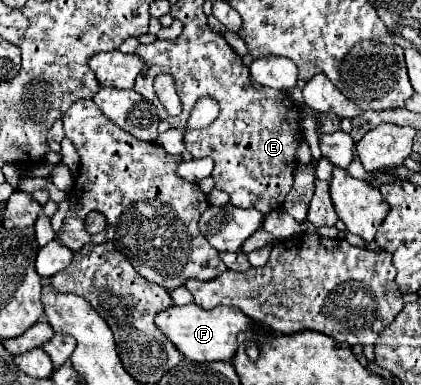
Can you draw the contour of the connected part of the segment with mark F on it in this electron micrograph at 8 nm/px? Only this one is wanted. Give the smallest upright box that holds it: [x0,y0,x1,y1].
[156,303,272,363]

